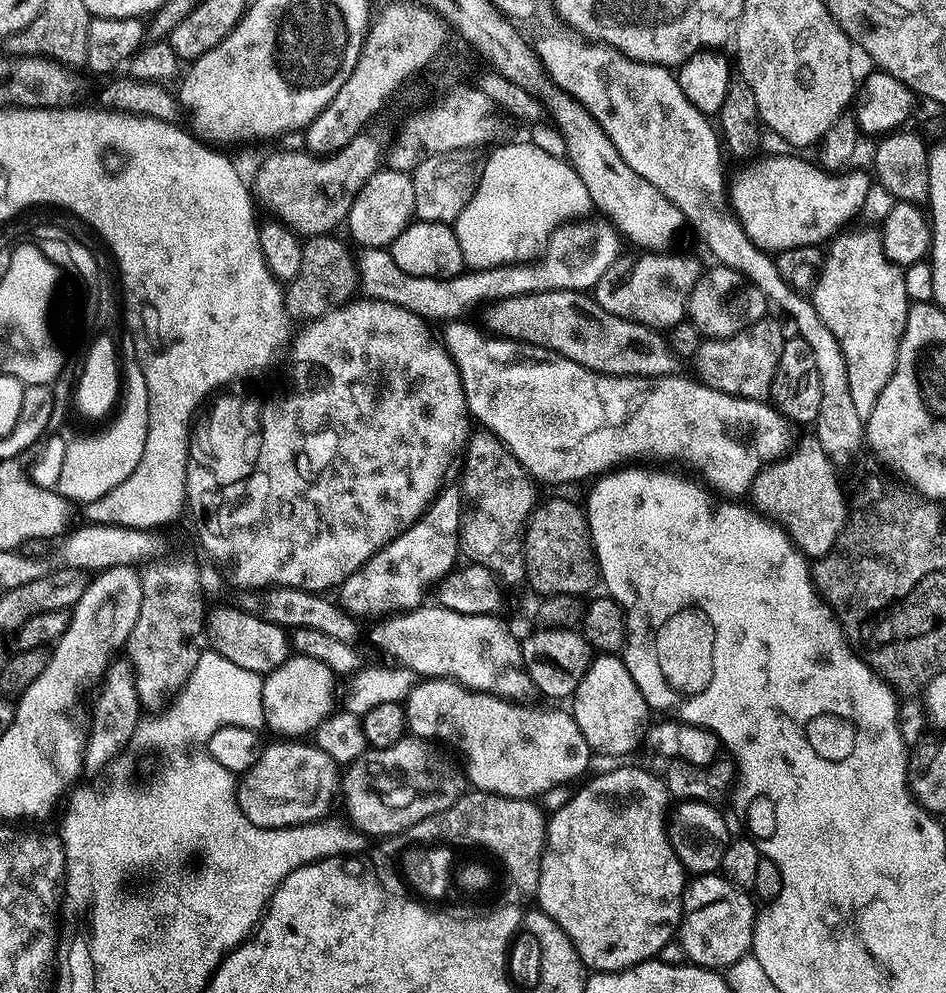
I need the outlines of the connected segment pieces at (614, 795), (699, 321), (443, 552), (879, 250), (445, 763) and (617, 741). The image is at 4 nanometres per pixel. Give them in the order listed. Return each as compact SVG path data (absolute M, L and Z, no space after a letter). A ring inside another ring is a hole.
M612 768L609 772L604 772L601 776L596 776L585 788L577 787L567 802L557 812L551 813L546 824L546 835L544 838L544 857L540 860L540 877L538 886L534 893L539 911L544 912L574 942L578 954L582 958L585 969L592 972L622 972L626 968L633 968L636 964L641 964L644 960L656 958L662 946L666 946L674 940L680 927L680 918L684 914L684 890L686 887L686 869L680 863L673 850L672 844L668 841L668 830L666 827L666 817L670 812L670 797L668 788L663 779L652 772L647 772L644 768Z
M712 266L712 269L701 275L700 281L688 299L687 319L700 331L701 337L714 340L725 340L728 336L738 334L754 322L769 315L770 302L758 286L754 286L742 274L723 266Z
M451 486L445 487L441 491L440 495L428 505L428 508L420 516L419 520L414 521L410 527L407 528L398 538L394 538L385 548L380 549L379 552L376 552L365 562L363 566L359 568L354 574L350 574L350 578L346 578L346 582L341 584L338 589L338 603L344 611L348 612L351 616L357 618L363 618L363 616L376 616L372 618L387 618L393 614L403 614L405 612L411 612L413 608L419 608L425 603L424 595L428 591L435 589L439 585L440 581L444 579L445 576L449 575L457 567L456 564L456 552L461 551L460 547L460 522L462 519L462 511L460 512L460 504L462 505L462 492L459 487L451 488Z
M875 231L844 235L837 235L831 241L832 249L827 249L824 268L810 293L810 299L818 310L822 322L830 326L830 334L838 338L838 346L842 346L850 378L850 395L858 410L858 418L867 422L874 410L874 402L878 402L878 394L886 390L886 382L890 382L890 378L896 372L900 339L906 326L910 301L906 294L906 282L901 265L895 264L885 254L879 235Z
M405 735L389 748L368 748L346 768L348 812L351 823L365 837L391 838L410 826L446 811L466 791L466 776L459 763L452 764L433 741Z
M600 654L586 670L582 682L570 697L570 711L582 730L582 738L592 747L593 753L604 756L628 756L639 744L643 745L650 727L650 709L638 682L630 678L623 659L616 654Z

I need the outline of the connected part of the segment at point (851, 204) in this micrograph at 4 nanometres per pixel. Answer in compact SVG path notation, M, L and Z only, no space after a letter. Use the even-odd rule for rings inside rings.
M764 154L761 160L746 165L733 180L732 177L730 180L731 211L748 237L769 254L779 254L798 246L810 246L811 244L820 246L823 245L823 240L831 241L843 229L840 227L847 220L854 219L856 211L868 200L868 176L866 173L848 172L852 170L837 172L825 170L819 163L811 164L810 161L803 160L800 156L803 155L773 156Z

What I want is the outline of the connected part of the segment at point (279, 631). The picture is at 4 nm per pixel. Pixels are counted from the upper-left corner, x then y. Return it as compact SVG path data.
M216 608L213 612L211 609L206 616L206 640L212 643L209 644L211 651L222 654L222 658L230 658L242 670L261 674L273 672L290 655L290 636L285 629L240 608Z

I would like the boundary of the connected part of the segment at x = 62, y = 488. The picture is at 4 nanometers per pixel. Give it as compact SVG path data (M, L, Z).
M129 335L118 342L121 369L120 414L100 432L71 439L65 448L63 465L56 490L66 500L85 504L104 497L134 472L145 450L146 430L149 429L149 386L137 360L137 351Z

